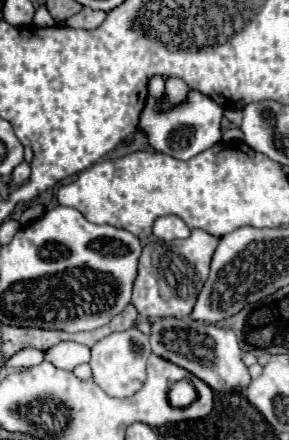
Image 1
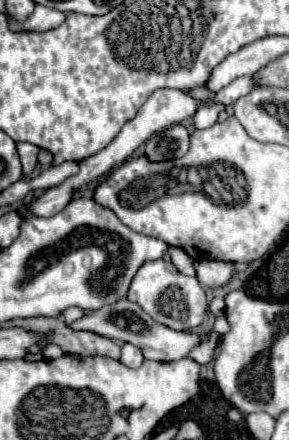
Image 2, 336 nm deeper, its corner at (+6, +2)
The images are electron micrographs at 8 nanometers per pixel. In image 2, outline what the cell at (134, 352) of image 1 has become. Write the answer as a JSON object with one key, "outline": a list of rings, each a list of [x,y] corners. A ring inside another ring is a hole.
{"outline":[[[124,344],[122,346],[122,358],[120,358],[120,362],[126,364],[128,368],[138,368],[144,362],[142,350],[138,350],[134,344]]]}

